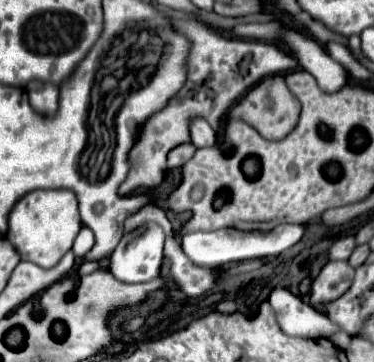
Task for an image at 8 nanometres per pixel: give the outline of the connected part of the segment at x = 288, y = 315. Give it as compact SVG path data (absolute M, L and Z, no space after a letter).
M273 289L269 303L277 313L277 323L283 333L291 337L328 337L337 333L339 327L333 324L321 311L301 301L287 289Z

